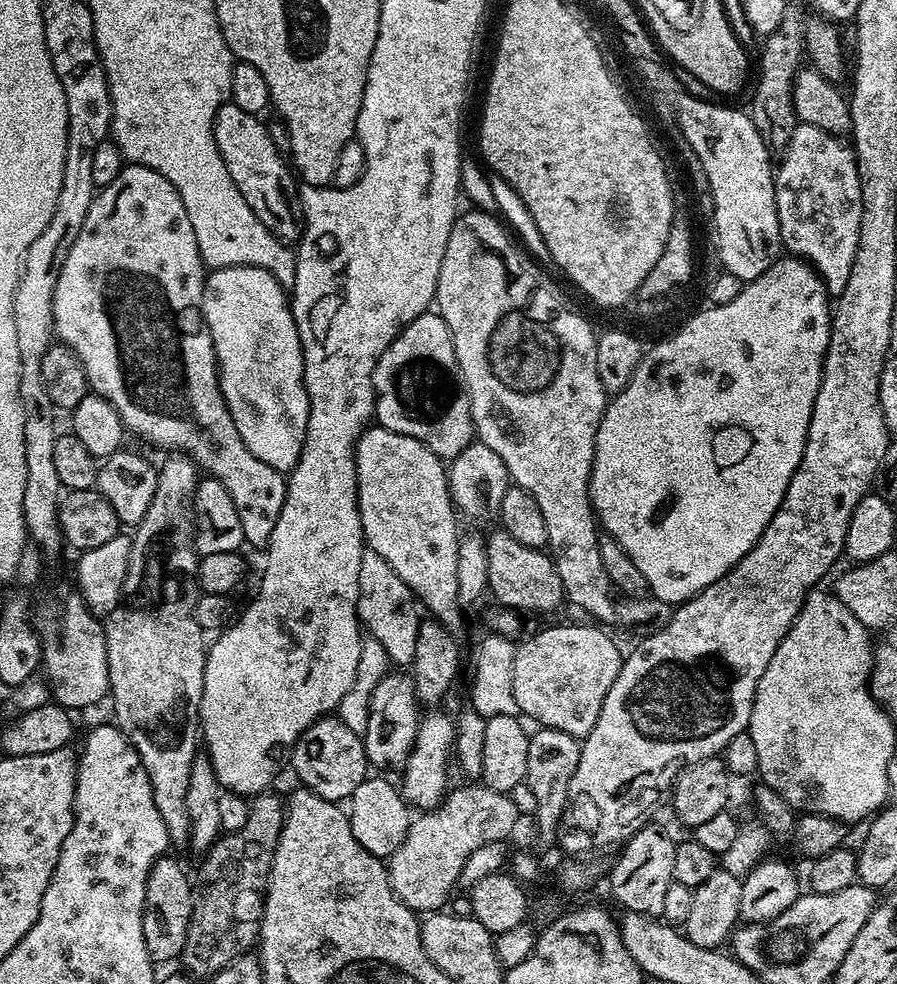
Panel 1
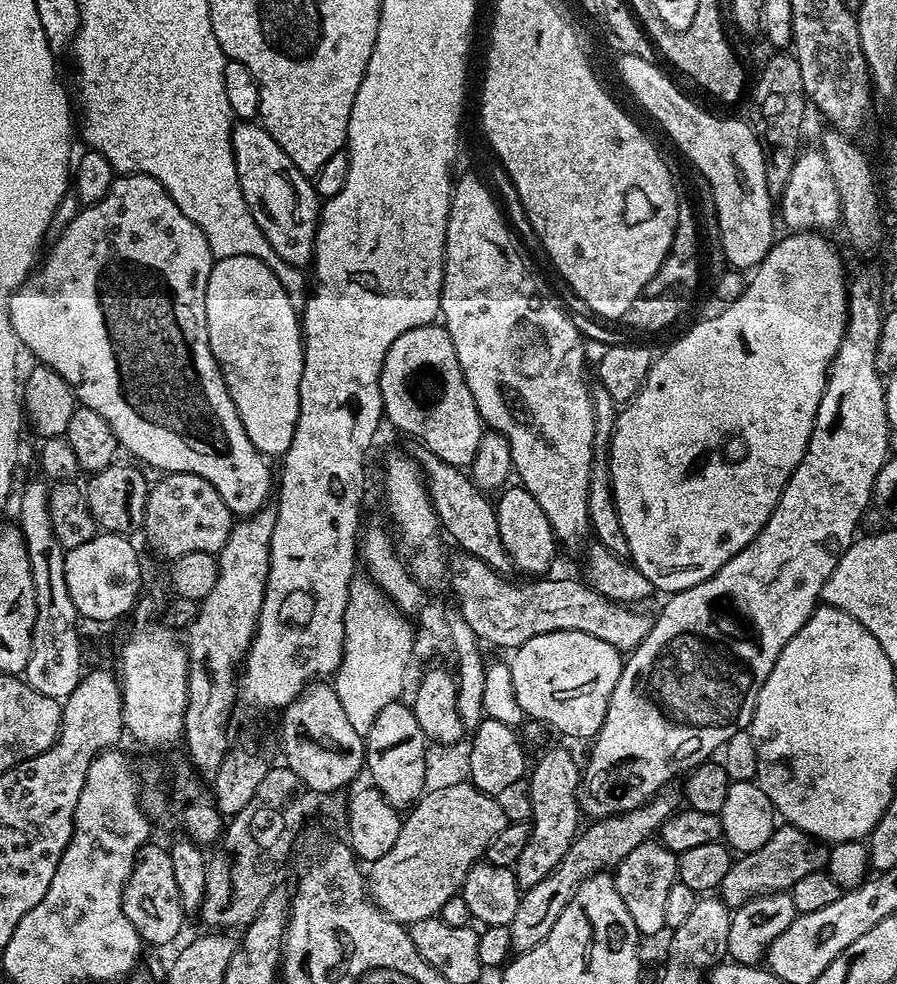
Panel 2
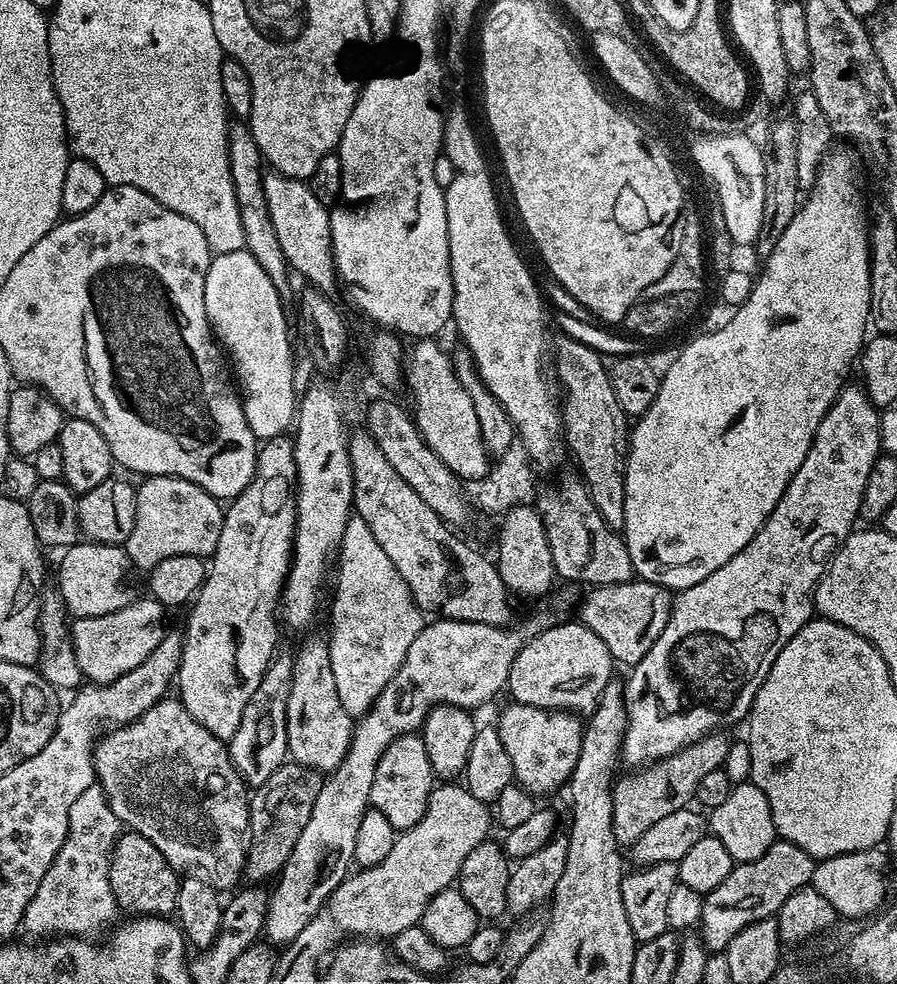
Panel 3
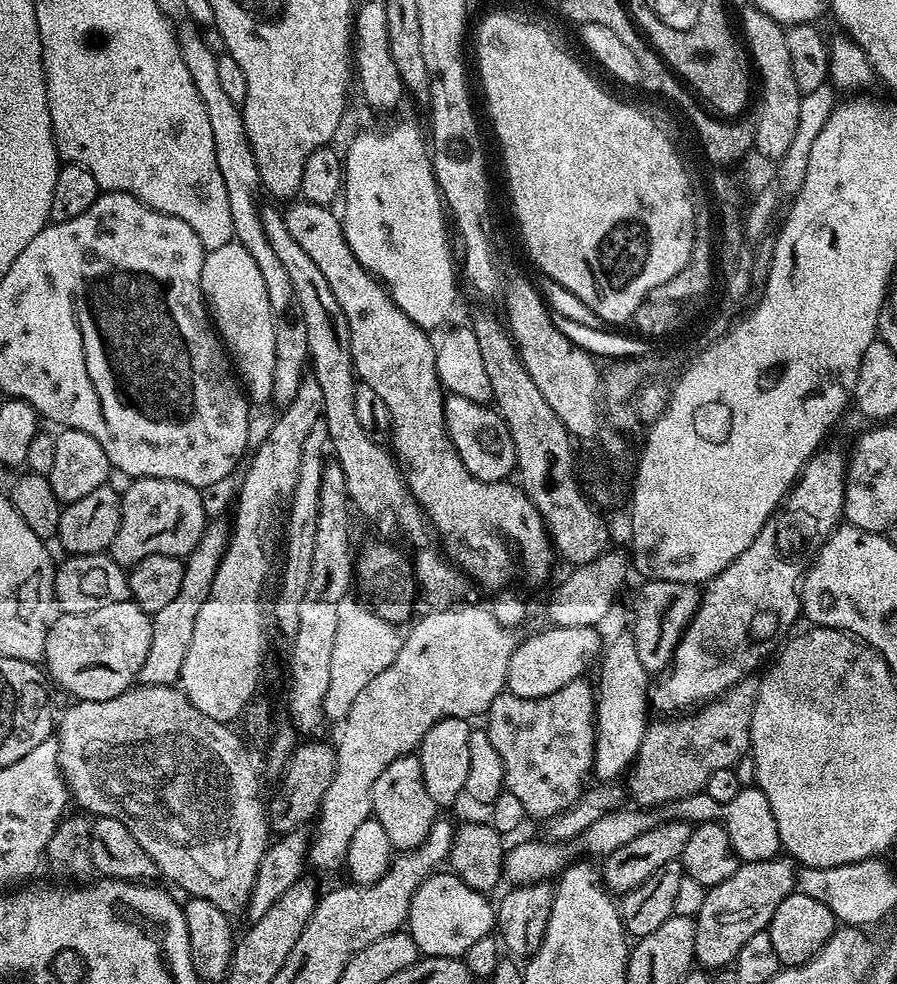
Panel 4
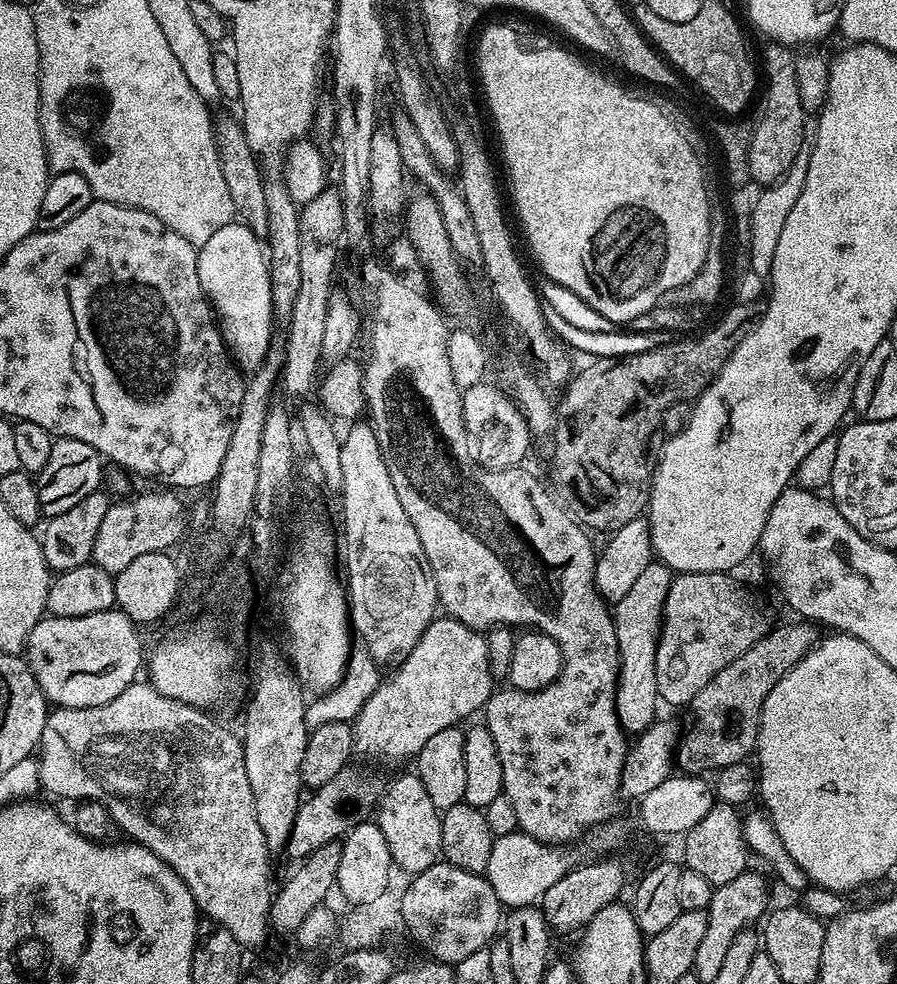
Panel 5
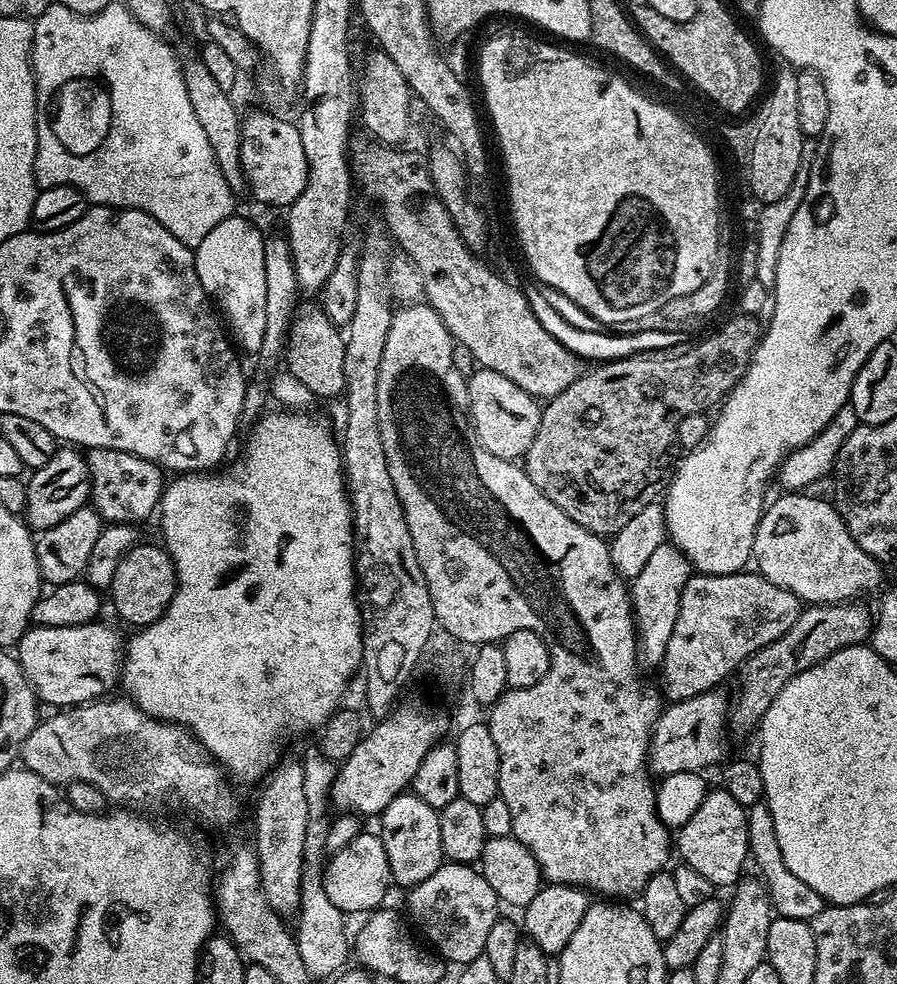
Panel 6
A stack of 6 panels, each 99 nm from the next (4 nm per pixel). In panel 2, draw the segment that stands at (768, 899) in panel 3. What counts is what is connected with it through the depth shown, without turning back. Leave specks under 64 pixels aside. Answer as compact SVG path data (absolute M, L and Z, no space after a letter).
M781 823L774 828L764 846L733 859L730 870L726 870L726 878L722 878L718 895L729 908L741 908L747 900L753 900L758 895L773 890L788 892L794 886L794 882L798 882L798 878L805 874L825 871L828 858L829 849L821 841L798 830L793 824Z

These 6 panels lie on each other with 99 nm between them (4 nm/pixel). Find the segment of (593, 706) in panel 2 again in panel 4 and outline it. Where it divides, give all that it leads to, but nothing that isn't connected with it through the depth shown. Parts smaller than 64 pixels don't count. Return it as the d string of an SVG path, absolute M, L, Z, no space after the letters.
M544 626L541 632L519 641L510 658L507 691L518 698L542 698L560 692L562 686L581 679L588 663L595 661L602 652L602 639L596 628L553 628Z

